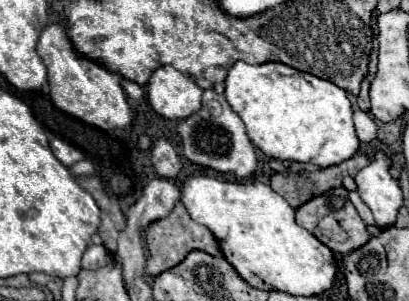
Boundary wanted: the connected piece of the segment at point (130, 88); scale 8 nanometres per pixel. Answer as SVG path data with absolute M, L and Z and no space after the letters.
M123 79L123 81L121 81L121 85L125 87L125 93L129 95L129 98L134 100L144 98L145 90L141 85L137 85L137 83L133 83L133 81L127 81L127 79Z

